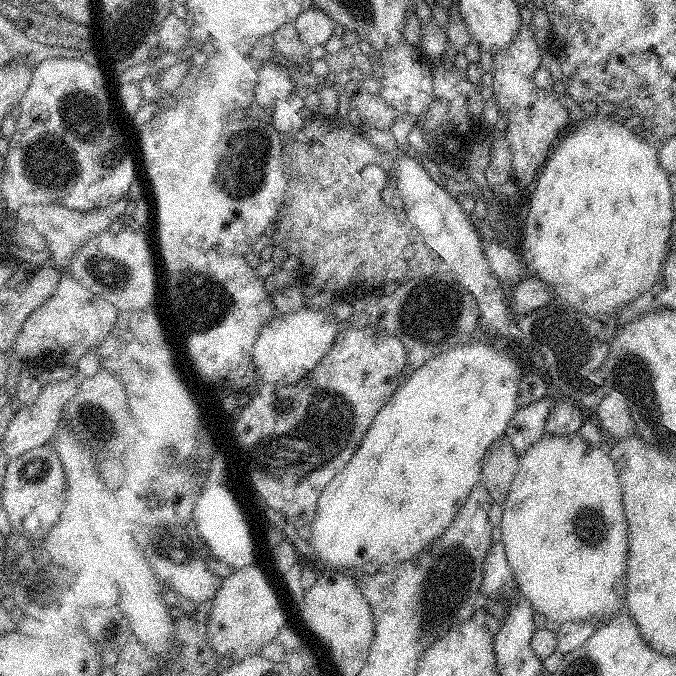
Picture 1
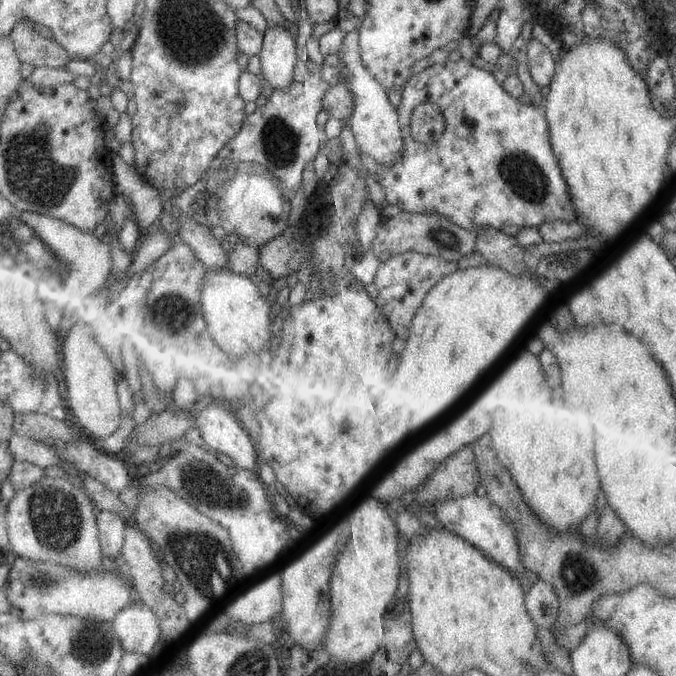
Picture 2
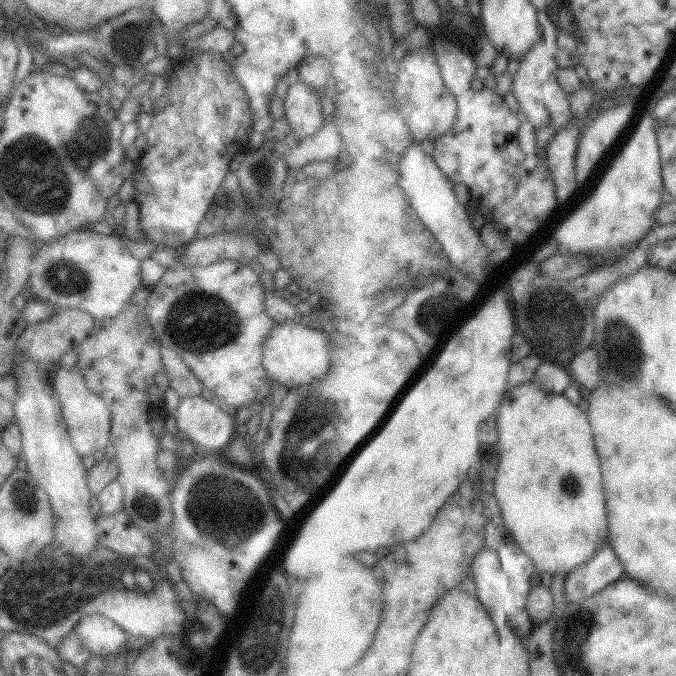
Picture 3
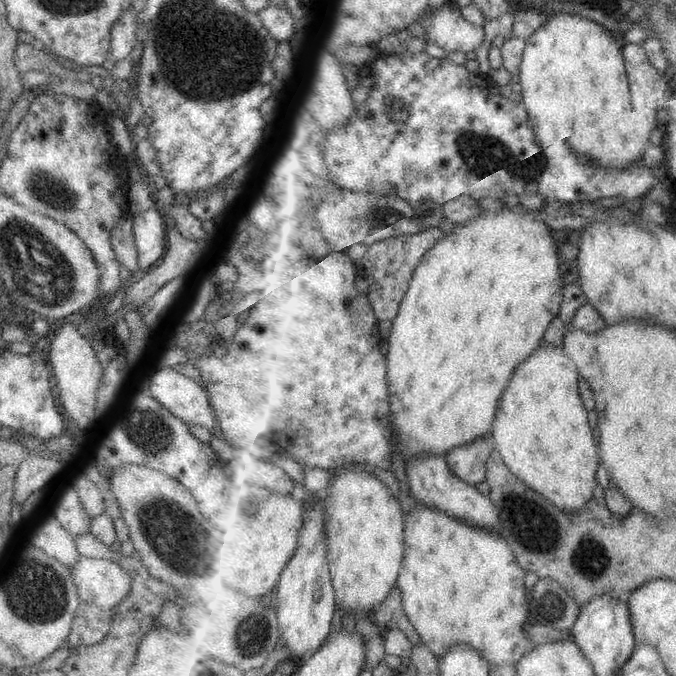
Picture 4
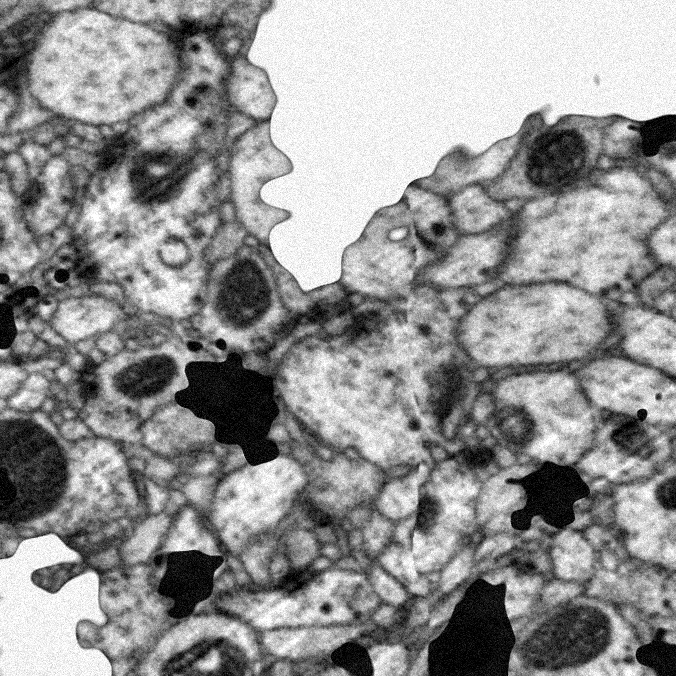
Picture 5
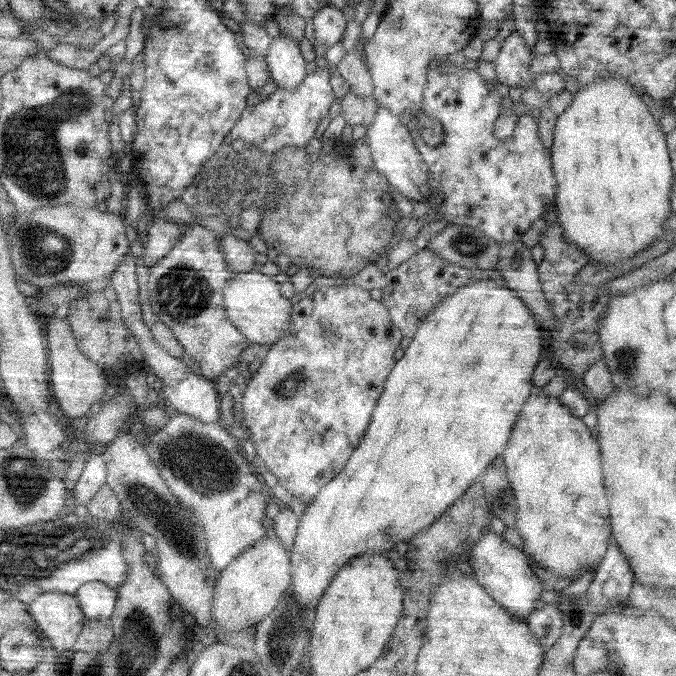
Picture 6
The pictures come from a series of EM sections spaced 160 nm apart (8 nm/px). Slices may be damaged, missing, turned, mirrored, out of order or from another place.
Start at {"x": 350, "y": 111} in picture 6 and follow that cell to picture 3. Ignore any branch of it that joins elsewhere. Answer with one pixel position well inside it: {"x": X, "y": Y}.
{"x": 388, "y": 127}

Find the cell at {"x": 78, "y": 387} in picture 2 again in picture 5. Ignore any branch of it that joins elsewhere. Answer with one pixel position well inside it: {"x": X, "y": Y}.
{"x": 299, "y": 644}

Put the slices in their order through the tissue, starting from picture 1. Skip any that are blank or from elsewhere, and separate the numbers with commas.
1, 3, 6, 2, 4, 5

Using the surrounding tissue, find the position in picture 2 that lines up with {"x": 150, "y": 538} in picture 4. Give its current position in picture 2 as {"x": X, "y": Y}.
{"x": 189, "y": 580}

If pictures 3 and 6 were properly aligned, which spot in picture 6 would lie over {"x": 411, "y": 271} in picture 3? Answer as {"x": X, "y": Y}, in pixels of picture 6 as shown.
{"x": 394, "y": 253}

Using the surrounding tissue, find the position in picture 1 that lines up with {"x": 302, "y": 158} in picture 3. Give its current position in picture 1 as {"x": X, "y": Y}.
{"x": 287, "y": 133}

